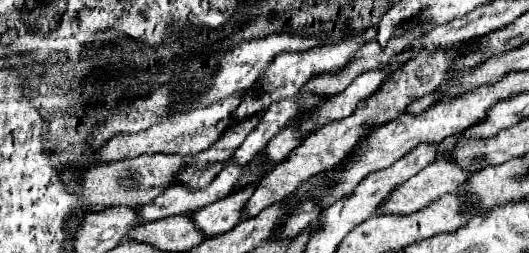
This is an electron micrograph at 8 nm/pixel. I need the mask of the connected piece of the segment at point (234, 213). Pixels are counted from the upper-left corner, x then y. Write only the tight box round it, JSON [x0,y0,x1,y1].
[189,185,255,237]

